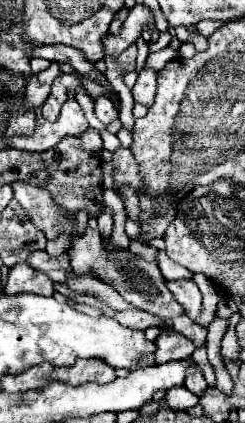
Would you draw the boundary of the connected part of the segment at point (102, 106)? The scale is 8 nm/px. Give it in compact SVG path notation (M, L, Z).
M99 96L99 98L95 98L95 114L103 124L109 124L111 120L117 120L119 112L107 96Z

